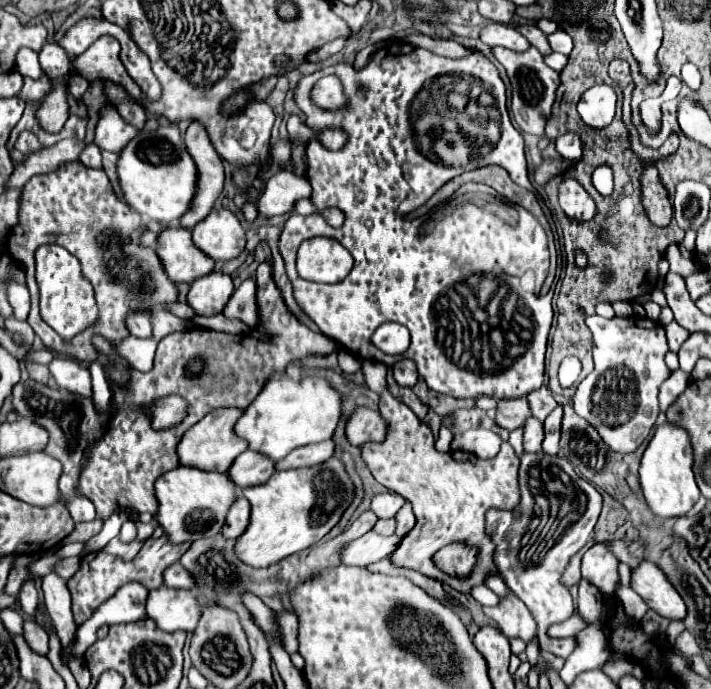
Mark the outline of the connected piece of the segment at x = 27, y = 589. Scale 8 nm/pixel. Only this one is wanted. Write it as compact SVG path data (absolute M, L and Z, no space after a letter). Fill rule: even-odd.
M28 579L22 589L20 589L20 595L18 595L18 601L20 601L20 607L26 615L34 617L36 615L36 607L38 607L38 591L34 587L34 581Z

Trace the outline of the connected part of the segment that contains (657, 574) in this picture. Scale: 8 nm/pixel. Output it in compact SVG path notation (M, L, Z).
M642 561L638 569L632 571L632 589L648 603L652 611L656 611L664 619L684 619L686 603L680 593L668 581L664 571L652 563Z

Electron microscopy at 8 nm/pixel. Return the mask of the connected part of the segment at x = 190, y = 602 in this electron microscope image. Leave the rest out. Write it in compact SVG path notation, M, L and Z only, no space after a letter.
M158 587L148 593L146 615L162 631L194 631L198 623L198 601L194 591Z

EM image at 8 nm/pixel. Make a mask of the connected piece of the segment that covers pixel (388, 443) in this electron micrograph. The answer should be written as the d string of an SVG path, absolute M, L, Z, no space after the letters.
M366 361L362 365L362 372L368 388L380 395L379 411L386 421L386 437L384 441L366 441L360 451L370 473L377 482L386 488L408 499L412 503L416 517L416 525L410 533L404 535L400 545L386 557L396 567L414 569L426 577L438 579L444 585L460 593L470 593L472 587L484 581L458 581L446 573L440 573L430 557L436 549L444 547L452 541L468 541L476 543L484 549L484 579L488 575L498 575L494 565L496 545L484 533L484 513L488 507L500 507L514 511L520 503L520 487L518 487L518 463L520 457L514 453L510 443L502 443L502 449L492 459L478 459L464 451L448 451L438 453L434 449L432 431L406 407L402 401L394 399L386 391L386 375L388 367L384 363Z

